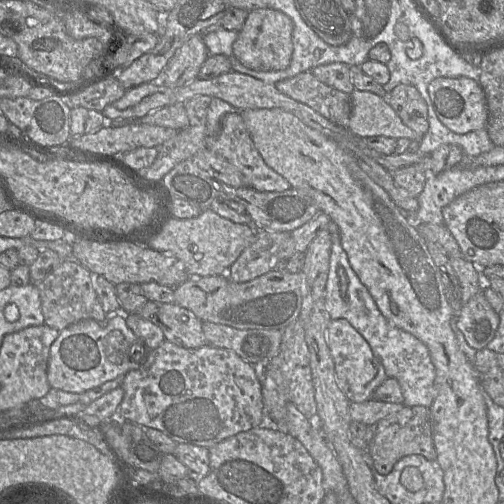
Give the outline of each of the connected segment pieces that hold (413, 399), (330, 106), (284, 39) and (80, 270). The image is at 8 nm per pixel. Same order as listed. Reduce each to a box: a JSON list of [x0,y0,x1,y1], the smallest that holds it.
[[325,223,436,408],[274,71,352,128],[233,7,293,71],[35,259,107,331]]

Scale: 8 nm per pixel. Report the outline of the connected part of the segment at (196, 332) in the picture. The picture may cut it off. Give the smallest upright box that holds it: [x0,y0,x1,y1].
[134,301,210,348]

